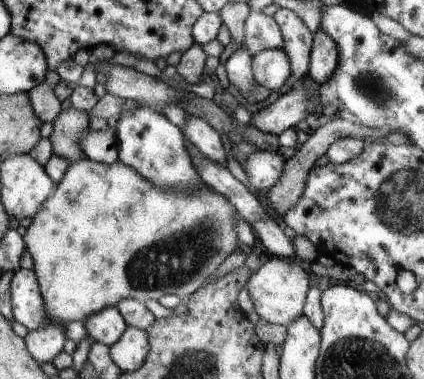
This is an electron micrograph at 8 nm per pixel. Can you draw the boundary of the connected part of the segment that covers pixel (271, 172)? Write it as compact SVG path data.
M268 150L248 154L245 173L253 187L259 191L269 190L280 179L287 153Z

